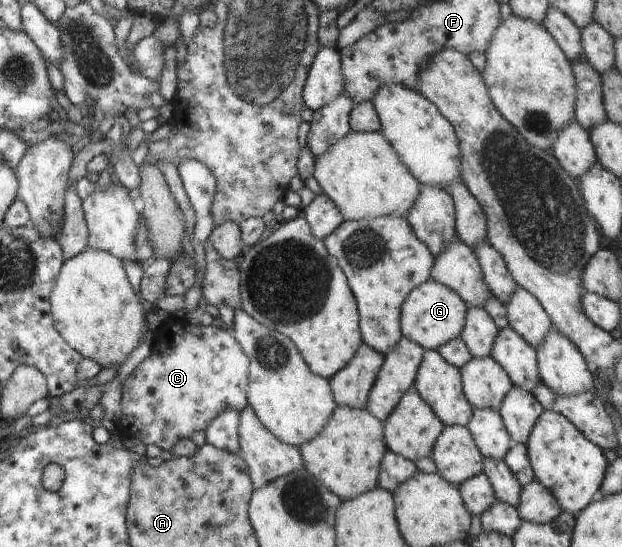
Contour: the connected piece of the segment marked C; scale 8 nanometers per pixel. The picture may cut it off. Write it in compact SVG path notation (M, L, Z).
M169 316L167 321L157 329L155 336L151 355L141 361L124 381L120 402L122 413L117 429L123 438L136 437L146 445L153 444L161 450L171 451L171 447L179 439L190 439L194 431L204 431L211 421L227 408L241 411L248 405L247 391L251 361L243 353L231 331L219 323L204 327Z

